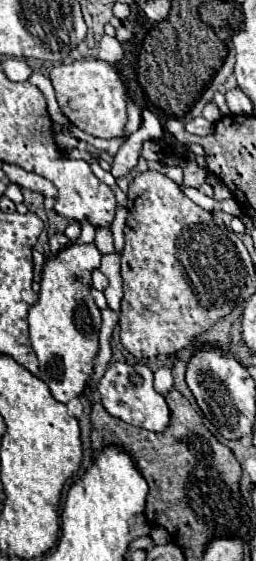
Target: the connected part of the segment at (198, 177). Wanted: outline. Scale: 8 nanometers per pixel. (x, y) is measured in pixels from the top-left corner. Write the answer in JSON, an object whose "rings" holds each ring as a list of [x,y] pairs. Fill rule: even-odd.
{"rings":[[[184,163],[182,169],[184,169],[184,181],[182,181],[182,185],[198,189],[206,181],[206,173],[204,173],[204,169],[198,167],[198,163]]]}

